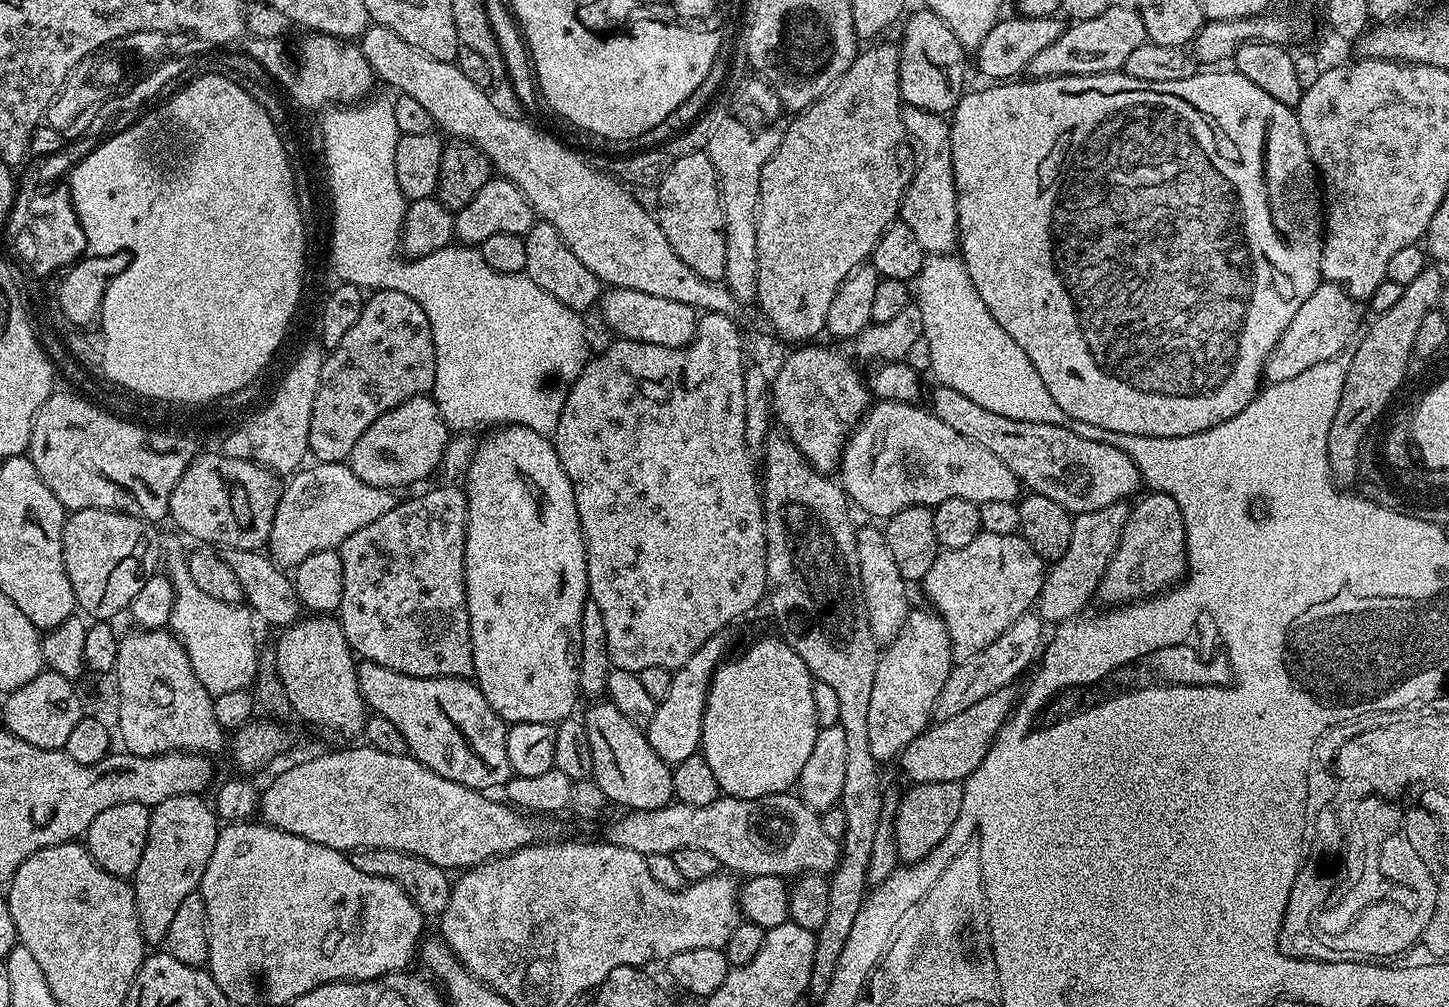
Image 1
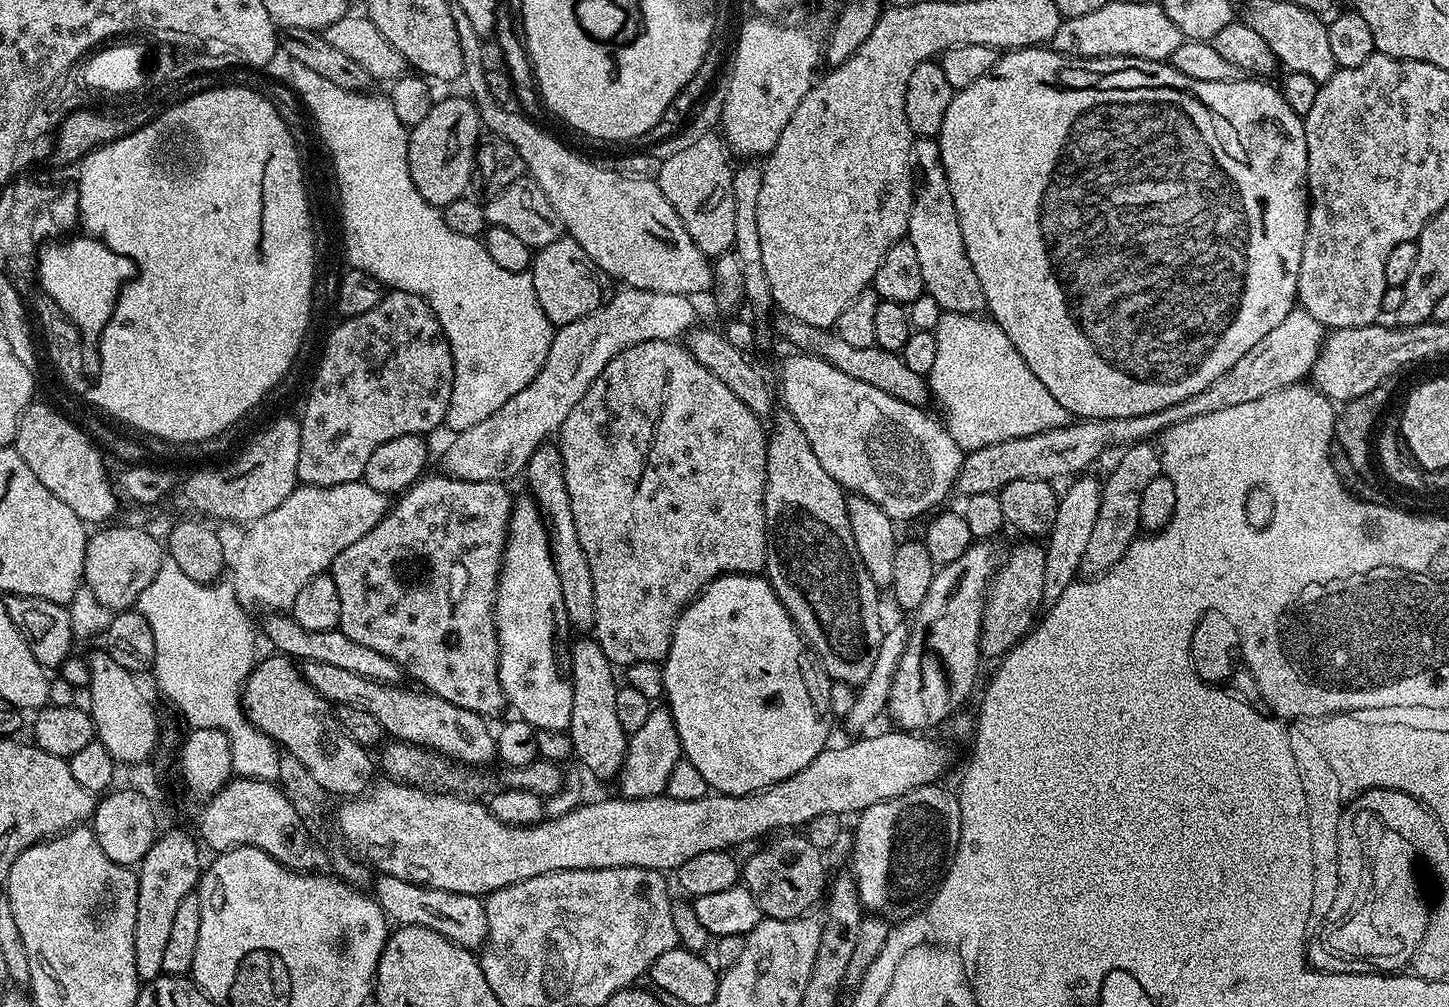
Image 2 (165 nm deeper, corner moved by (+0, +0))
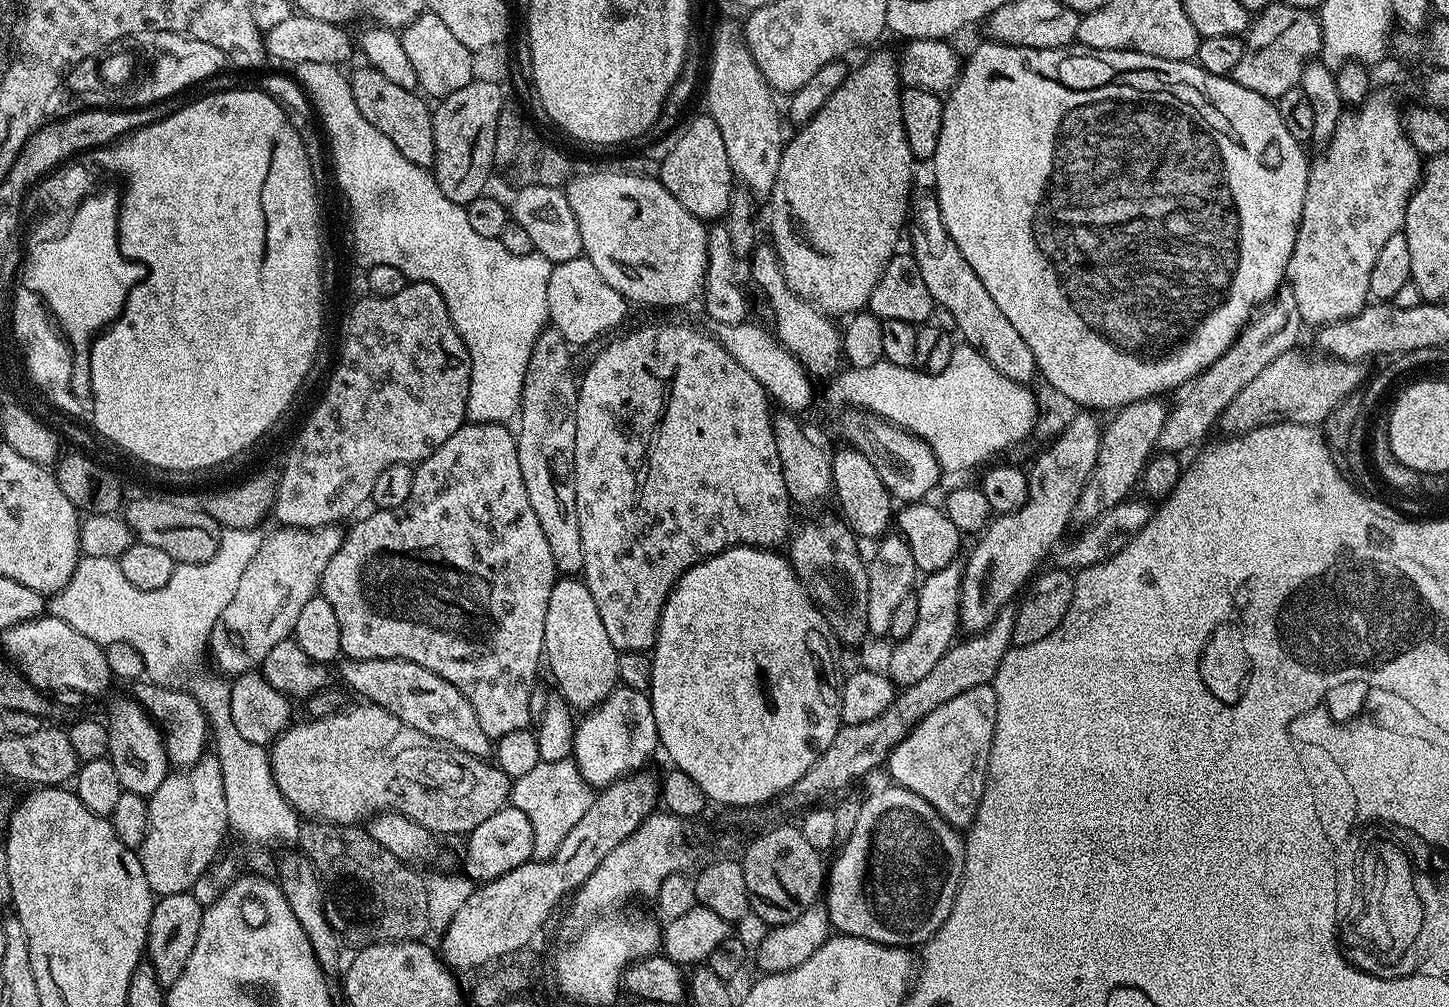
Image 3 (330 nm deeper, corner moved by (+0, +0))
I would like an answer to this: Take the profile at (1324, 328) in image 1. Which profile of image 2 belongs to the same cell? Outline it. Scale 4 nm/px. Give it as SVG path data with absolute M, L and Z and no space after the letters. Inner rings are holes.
M1293 307L1292 312L1286 314L1286 318L1282 318L1282 322L1278 322L1278 326L1274 326L1274 330L1270 330L1270 334L1266 334L1266 338L1262 338L1262 342L1258 342L1258 346L1254 346L1254 350L1246 350L1246 354L1242 354L1242 358L1238 358L1238 362L1234 362L1234 366L1230 366L1230 370L1226 370L1226 374L1222 374L1222 378L1214 378L1214 382L1210 382L1210 386L1206 386L1206 390L1202 390L1202 394L1194 394L1190 398L1186 398L1186 402L1176 402L1174 406L1166 406L1166 410L1158 410L1154 414L1142 414L1138 418L1106 418L1105 420L1080 418L1061 428L1046 430L1042 434L1003 440L985 448L975 448L974 451L965 455L964 464L960 467L960 473L956 479L955 495L967 498L974 494L999 493L1001 488L1018 478L1038 478L1049 482L1056 482L1059 476L1072 478L1091 469L1088 467L1103 454L1104 448L1118 450L1123 446L1146 442L1157 437L1170 426L1176 426L1178 422L1186 422L1190 418L1198 418L1202 414L1214 414L1214 410L1227 410L1230 406L1242 406L1242 402L1254 402L1254 398L1262 398L1274 390L1282 390L1292 384L1301 383L1311 373L1312 367L1316 365L1325 335L1324 325L1314 319L1305 308Z

